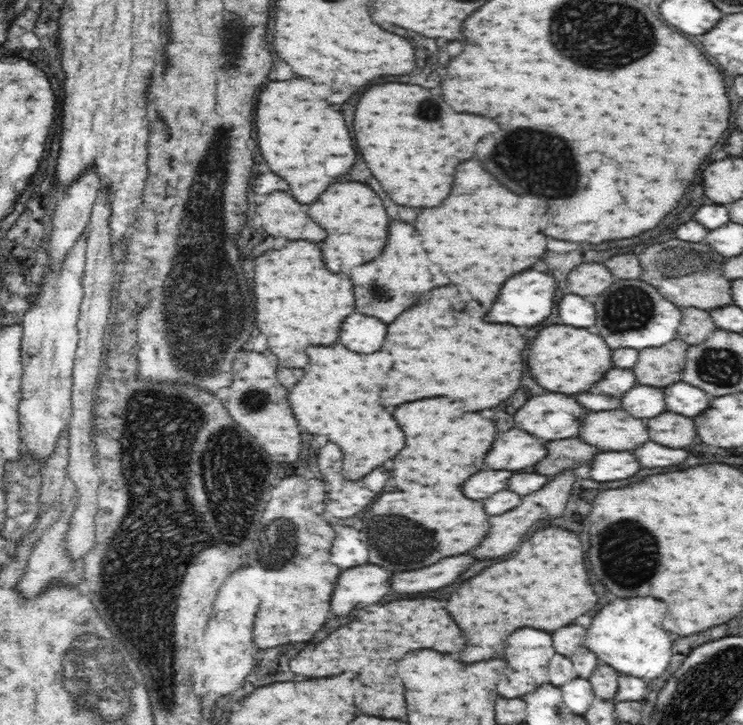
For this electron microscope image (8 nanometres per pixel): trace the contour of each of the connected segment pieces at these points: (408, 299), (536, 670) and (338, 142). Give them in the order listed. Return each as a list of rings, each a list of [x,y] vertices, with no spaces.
[[[392,222],[390,238],[386,248],[382,250],[382,256],[376,262],[368,262],[364,266],[350,270],[356,298],[356,312],[374,316],[382,322],[392,322],[398,314],[414,306],[422,292],[446,286],[450,282],[448,276],[436,264],[426,262],[430,262],[430,258],[422,248],[422,238],[418,236],[418,232],[406,222]]]
[[[520,628],[518,632],[512,632],[506,638],[504,652],[506,652],[508,668],[504,672],[504,678],[498,682],[500,696],[518,698],[518,696],[524,696],[524,694],[536,690],[540,684],[544,684],[548,680],[546,666],[548,666],[550,658],[556,654],[556,650],[552,648],[552,636],[548,632],[540,632],[536,628]]]
[[[270,82],[258,94],[258,146],[270,170],[290,184],[290,194],[298,202],[310,204],[318,200],[318,196],[332,184],[332,180],[336,180],[352,168],[356,160],[356,150],[342,114],[334,108],[316,104],[316,108],[308,112],[308,116],[302,116],[300,96],[296,96],[294,92],[292,110],[294,114],[288,114],[288,82]]]

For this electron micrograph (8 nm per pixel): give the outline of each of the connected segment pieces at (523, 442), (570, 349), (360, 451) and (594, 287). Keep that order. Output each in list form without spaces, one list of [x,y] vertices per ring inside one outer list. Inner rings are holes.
[[[512,428],[494,440],[486,456],[490,470],[524,470],[546,456],[546,448],[524,430]]]
[[[556,324],[538,332],[538,336],[528,348],[526,362],[532,376],[546,390],[576,394],[586,390],[588,386],[592,388],[592,384],[598,382],[612,368],[612,352],[600,336],[590,334],[586,328],[570,328],[564,324]]]
[[[334,344],[330,348],[316,346],[306,348],[306,354],[310,358],[310,364],[304,368],[304,378],[290,390],[290,406],[292,412],[302,428],[306,428],[310,434],[322,434],[328,436],[330,442],[338,444],[346,464],[342,466],[342,476],[348,480],[358,480],[366,476],[370,470],[380,466],[382,462],[394,458],[404,448],[404,434],[396,420],[392,416],[380,416],[374,422],[360,416],[358,420],[352,420],[352,412],[348,408],[348,396],[352,394],[352,386],[360,386],[360,370],[364,370],[364,358],[372,358],[366,354],[356,354],[340,344]],[[378,420],[386,420],[388,424],[376,424]],[[372,432],[372,434],[368,434]]]
[[[580,264],[568,274],[568,290],[595,299],[601,295],[614,281],[615,277],[606,265]]]

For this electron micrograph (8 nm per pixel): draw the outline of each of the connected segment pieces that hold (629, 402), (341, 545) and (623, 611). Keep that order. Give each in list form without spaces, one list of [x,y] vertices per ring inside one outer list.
[[[633,386],[622,395],[622,409],[644,420],[666,412],[663,388]]]
[[[338,526],[334,546],[330,550],[330,558],[340,568],[354,568],[354,566],[366,564],[368,550],[360,544],[358,530],[348,528],[348,526]]]
[[[632,598],[632,600],[614,600],[610,606],[602,608],[588,628],[584,644],[598,657],[600,664],[610,665],[622,675],[638,678],[656,678],[666,670],[672,658],[672,642],[678,638],[672,632],[658,628],[656,622],[662,622],[666,604],[654,598]]]

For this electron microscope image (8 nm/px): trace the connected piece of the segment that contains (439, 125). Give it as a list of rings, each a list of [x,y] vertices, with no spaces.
[[[388,82],[366,90],[356,104],[354,116],[354,138],[360,154],[364,156],[368,168],[372,170],[384,192],[388,192],[388,196],[402,206],[434,208],[442,204],[442,200],[450,194],[456,166],[474,154],[480,138],[496,130],[498,124],[494,120],[488,120],[484,116],[458,114],[442,100],[442,96],[432,96],[430,90],[422,86],[398,82]]]

